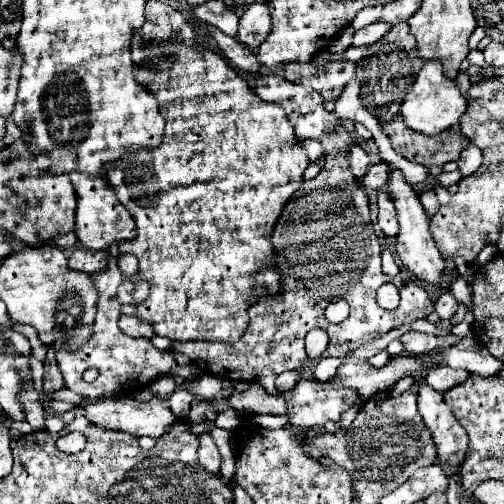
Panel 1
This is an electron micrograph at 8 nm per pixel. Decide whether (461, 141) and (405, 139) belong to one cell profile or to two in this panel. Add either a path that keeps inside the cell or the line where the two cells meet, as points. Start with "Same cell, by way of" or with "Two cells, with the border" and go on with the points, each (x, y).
Same cell, by way of (431, 145)

